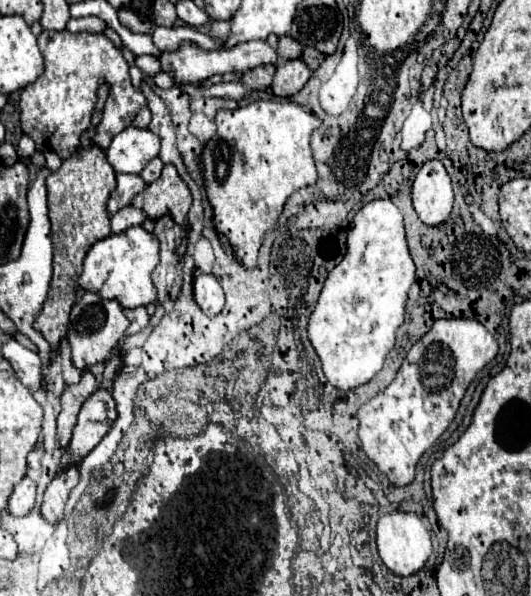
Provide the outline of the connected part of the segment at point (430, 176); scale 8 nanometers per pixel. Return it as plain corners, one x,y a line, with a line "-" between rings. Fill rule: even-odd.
441,161
421,165
413,181
413,207
425,225
439,227
447,221
453,207
451,179

